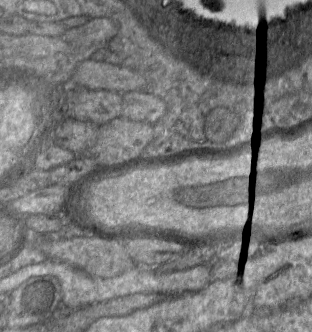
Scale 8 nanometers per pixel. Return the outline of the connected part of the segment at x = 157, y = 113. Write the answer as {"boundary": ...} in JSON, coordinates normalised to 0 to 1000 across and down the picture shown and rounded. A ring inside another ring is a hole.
{"boundary":[[[471,271],[388,283],[394,286],[388,352],[497,373],[532,337],[529,304]]]}

